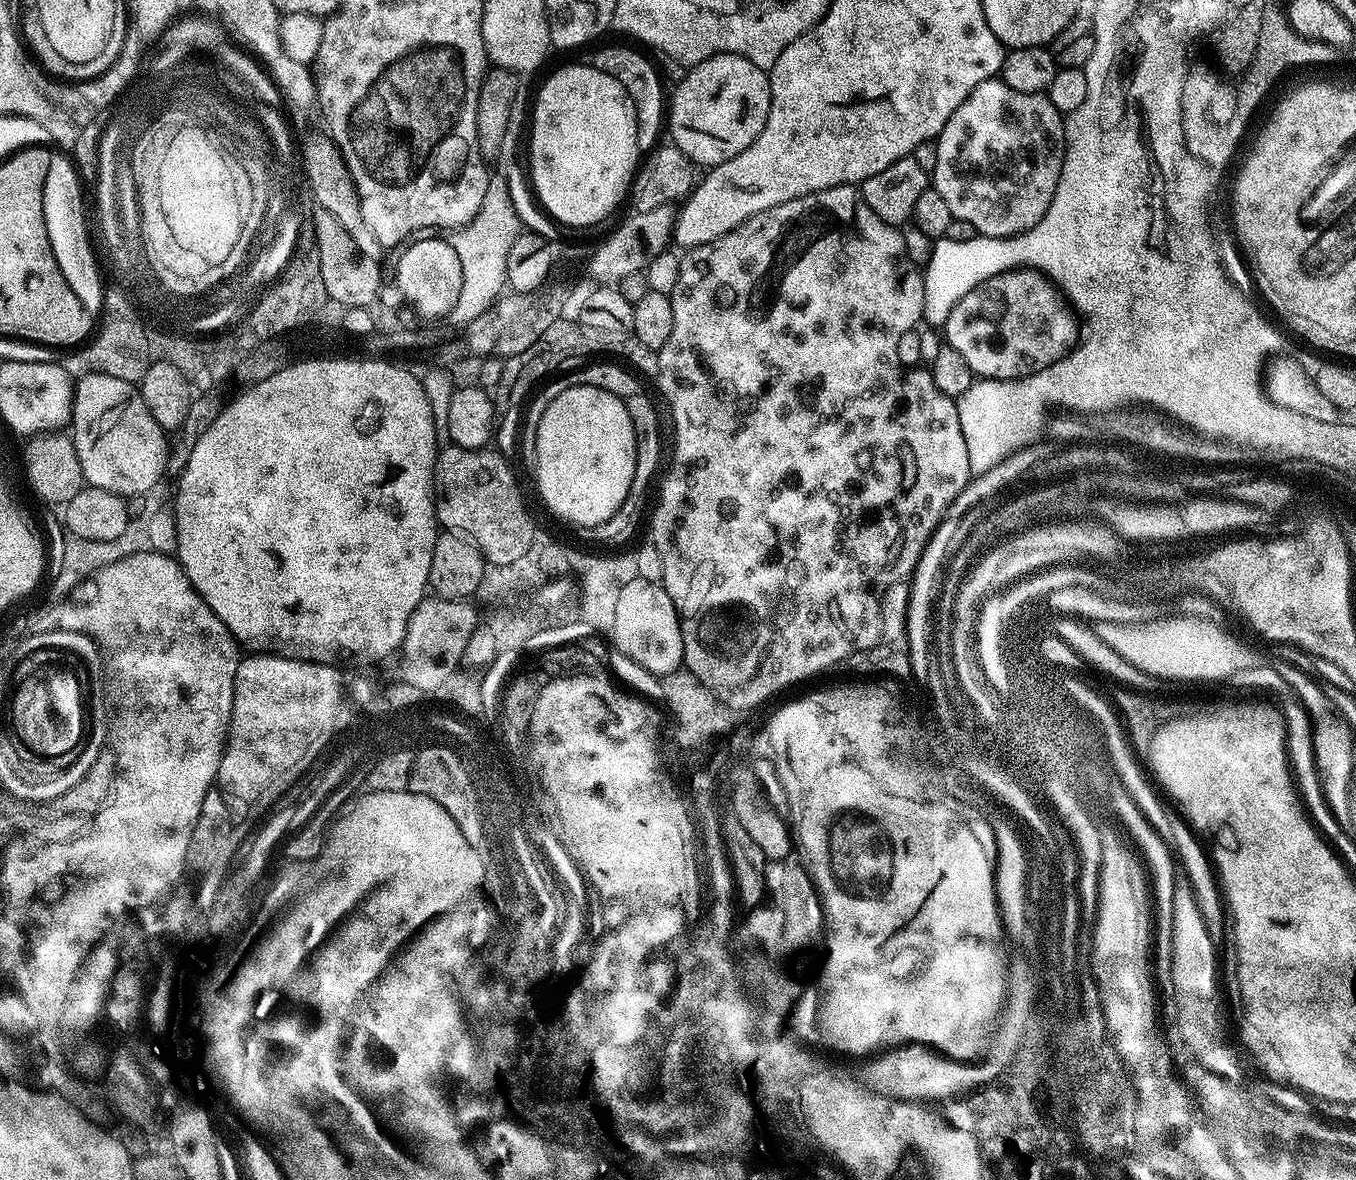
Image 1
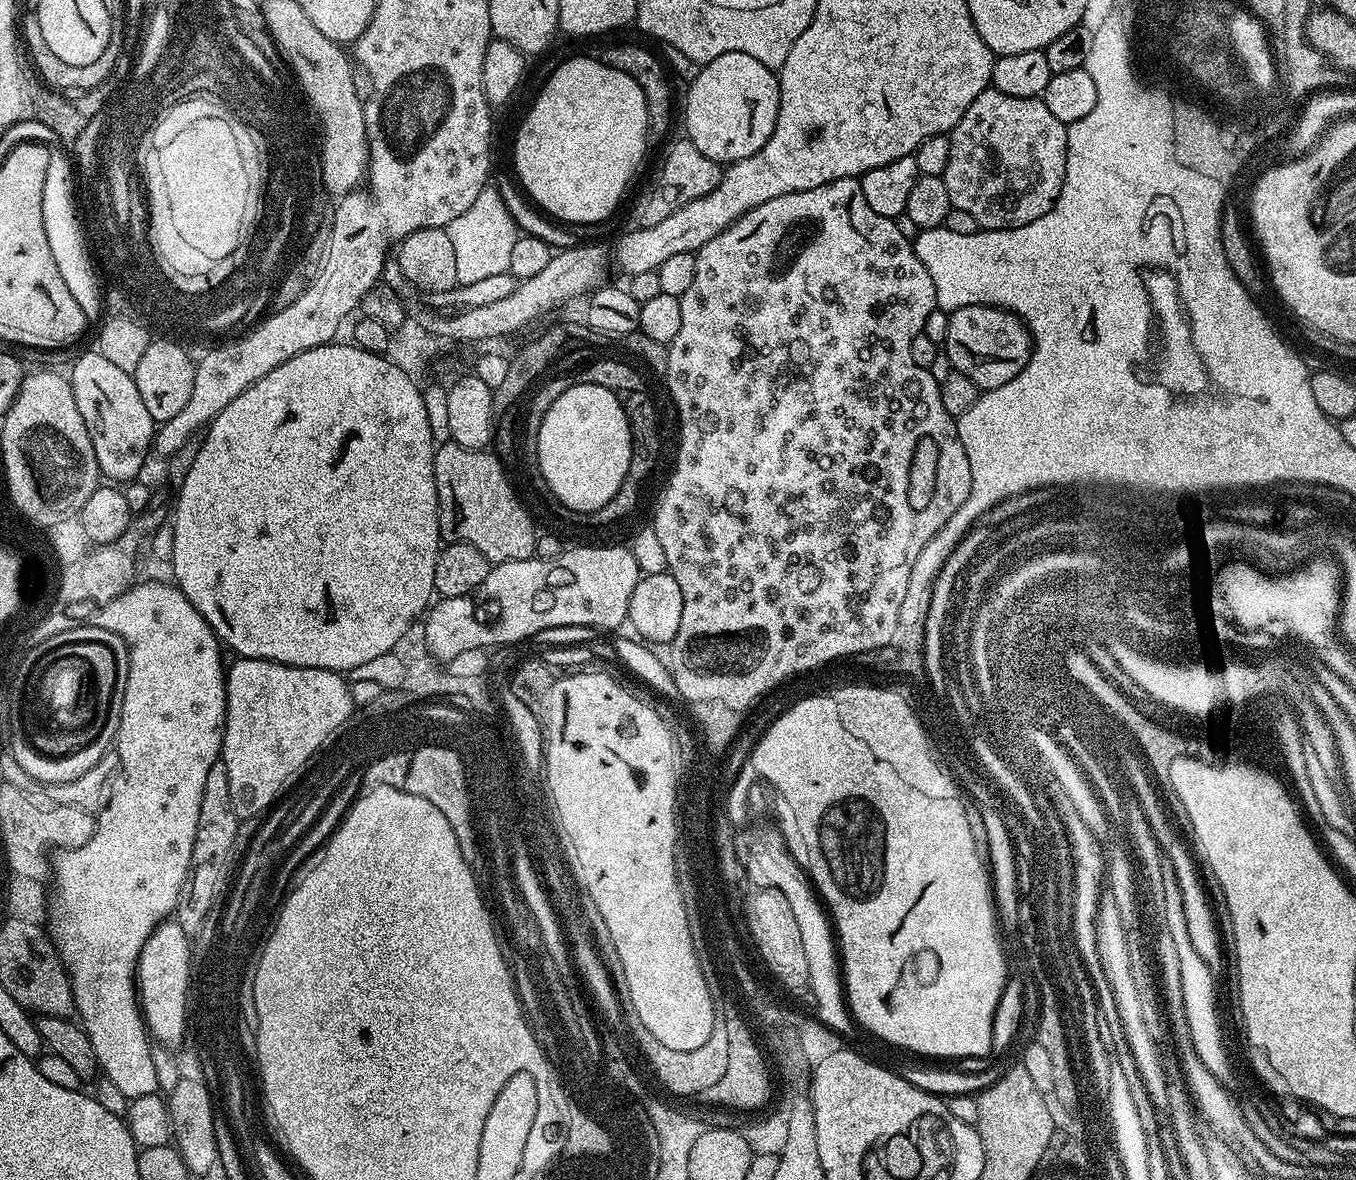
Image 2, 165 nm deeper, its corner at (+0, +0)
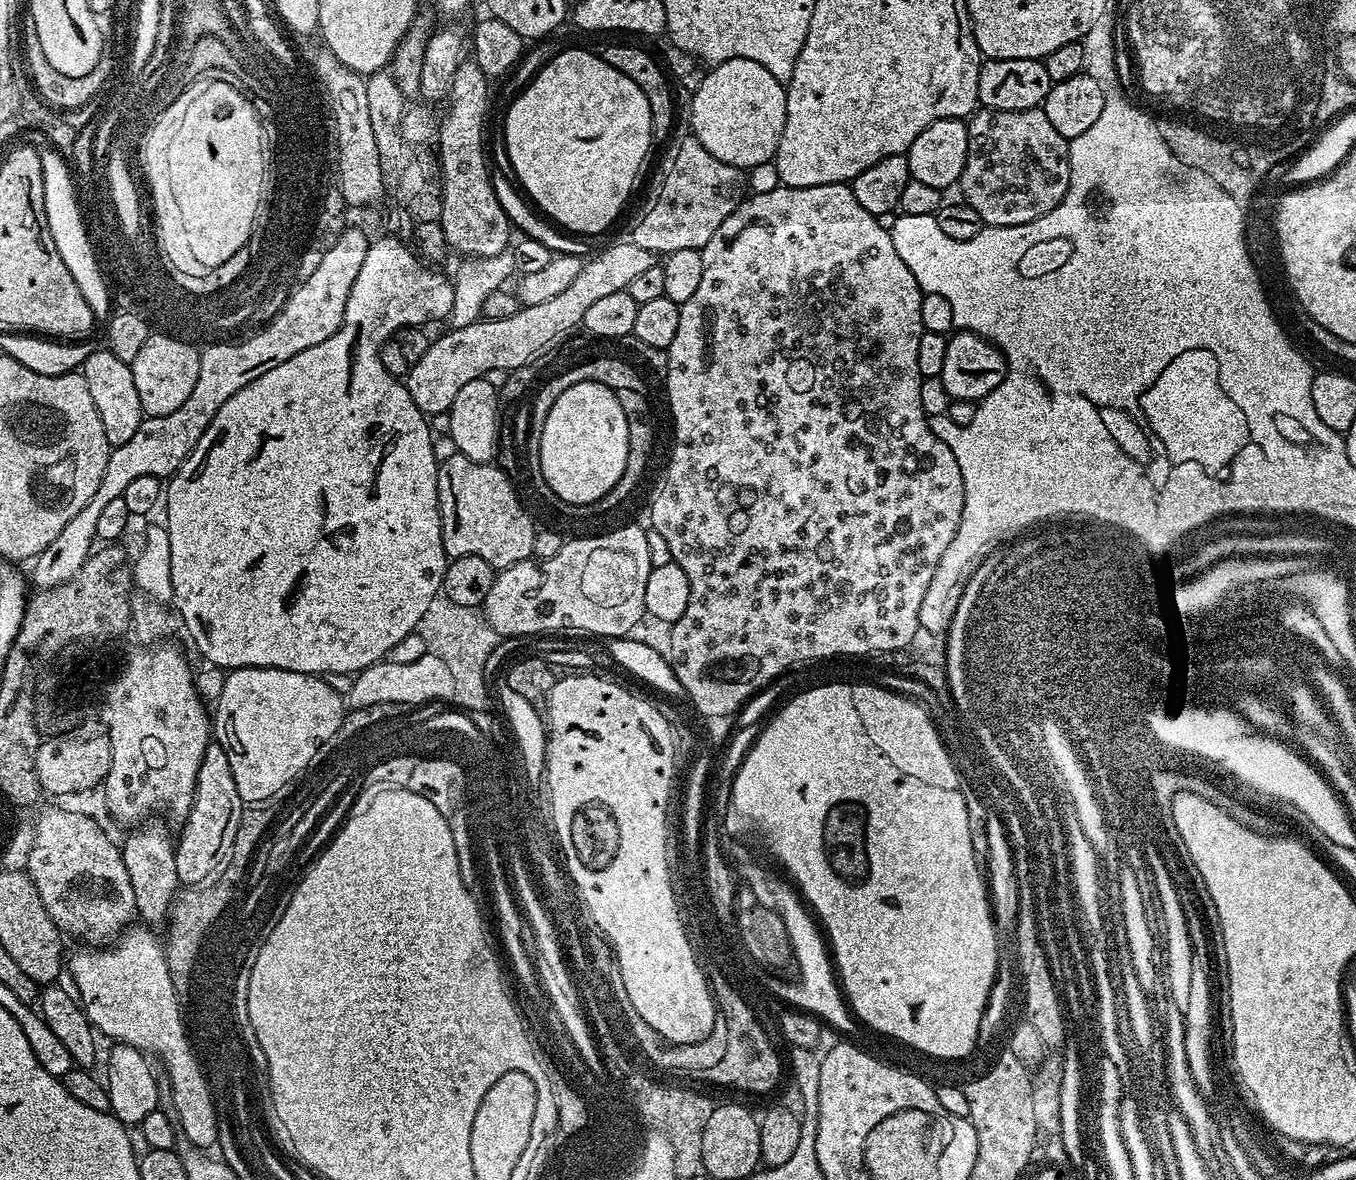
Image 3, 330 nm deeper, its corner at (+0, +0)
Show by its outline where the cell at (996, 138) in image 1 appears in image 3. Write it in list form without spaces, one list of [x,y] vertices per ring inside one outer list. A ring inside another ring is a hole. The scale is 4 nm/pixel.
[[[1043,107],[1017,112],[980,110],[967,125],[968,157],[958,181],[959,195],[978,210],[987,227],[1029,224],[1064,201],[1070,182],[1069,141],[1050,126]]]

